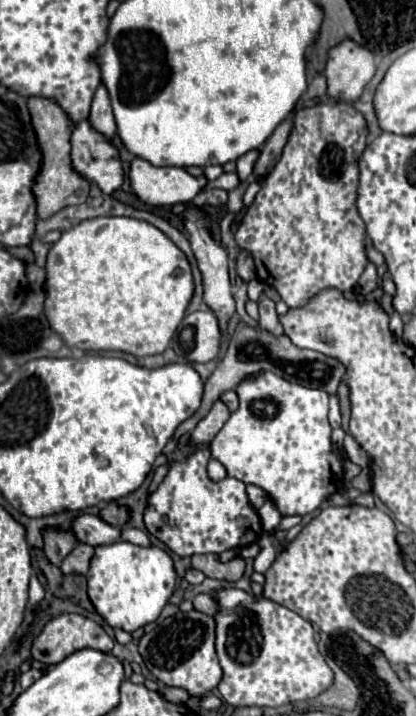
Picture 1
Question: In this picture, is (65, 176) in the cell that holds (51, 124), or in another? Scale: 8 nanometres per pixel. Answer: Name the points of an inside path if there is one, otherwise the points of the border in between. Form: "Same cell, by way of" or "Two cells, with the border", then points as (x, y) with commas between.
Same cell, by way of (58, 152)

